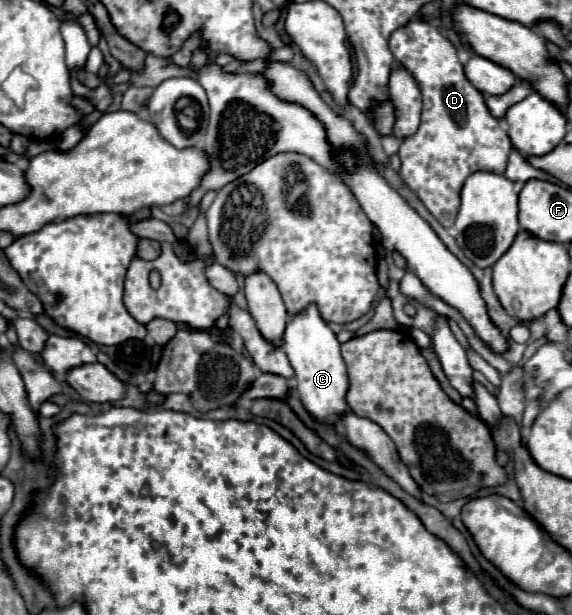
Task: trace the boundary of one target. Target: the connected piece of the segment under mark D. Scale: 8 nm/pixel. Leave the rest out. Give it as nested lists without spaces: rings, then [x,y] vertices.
[[[412,19],[392,33],[390,49],[394,59],[416,77],[424,97],[422,123],[412,137],[404,139],[398,151],[402,159],[402,181],[444,227],[452,227],[466,177],[476,171],[504,173],[512,151],[510,137],[500,129],[498,119],[490,115],[482,93],[466,79],[456,47],[436,27]]]

